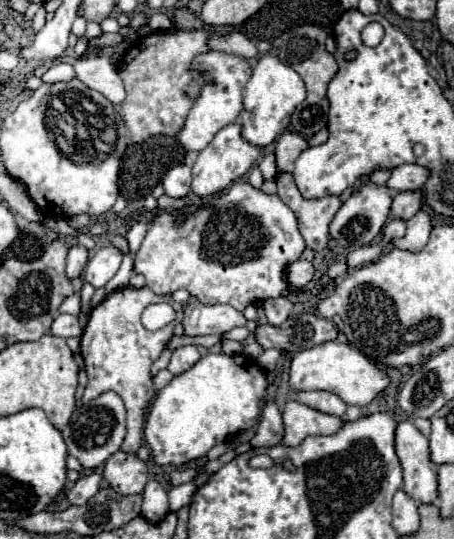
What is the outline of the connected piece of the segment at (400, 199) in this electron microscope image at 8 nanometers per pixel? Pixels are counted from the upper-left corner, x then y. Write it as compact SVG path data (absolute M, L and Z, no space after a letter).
M400 191L394 197L392 215L400 219L412 219L424 205L424 195L420 191Z

